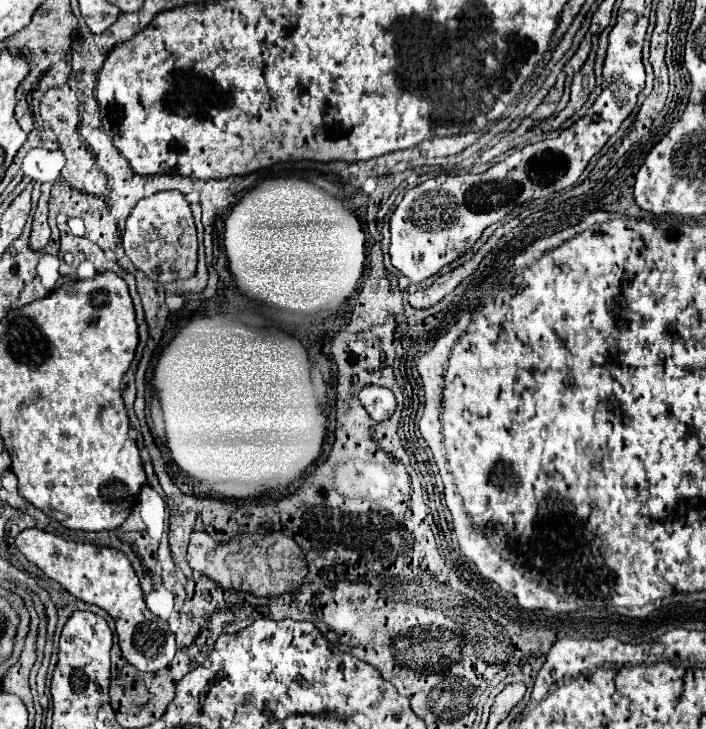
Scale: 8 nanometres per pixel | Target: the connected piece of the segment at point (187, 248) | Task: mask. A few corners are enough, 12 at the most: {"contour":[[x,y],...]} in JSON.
{"contour":[[180,191],[140,199],[122,247],[152,281],[196,273],[196,225]]}

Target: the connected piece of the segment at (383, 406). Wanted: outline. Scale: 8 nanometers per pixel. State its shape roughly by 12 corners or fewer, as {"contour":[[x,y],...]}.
{"contour":[[366,385],[360,401],[376,423],[396,409],[394,393],[386,387]]}

